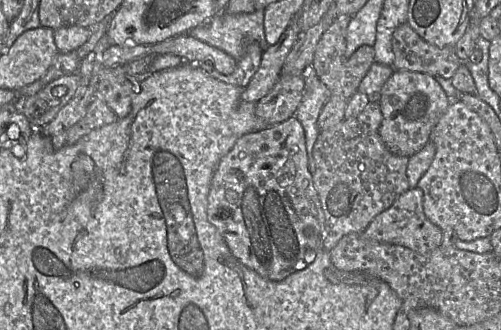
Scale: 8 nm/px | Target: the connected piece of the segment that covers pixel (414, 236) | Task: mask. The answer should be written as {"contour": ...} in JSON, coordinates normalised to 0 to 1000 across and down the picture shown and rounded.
{"contour":[[[816,570],[772,636],[754,648],[739,673],[725,700],[725,712],[733,724],[758,736],[798,742],[848,770],[878,745],[884,697],[848,655],[844,639],[844,579],[838,570]]]}

